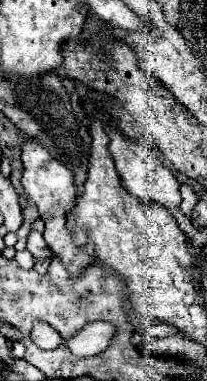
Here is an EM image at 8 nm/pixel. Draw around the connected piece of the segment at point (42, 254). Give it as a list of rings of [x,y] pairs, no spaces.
[[[37,219],[31,225],[31,233],[29,233],[29,243],[27,243],[27,251],[33,255],[35,265],[33,269],[37,273],[45,273],[49,267],[49,257],[51,257],[51,249],[47,247],[45,239],[43,239],[43,221]]]

